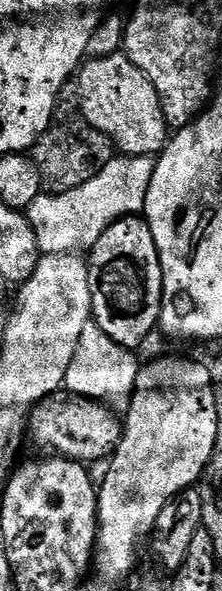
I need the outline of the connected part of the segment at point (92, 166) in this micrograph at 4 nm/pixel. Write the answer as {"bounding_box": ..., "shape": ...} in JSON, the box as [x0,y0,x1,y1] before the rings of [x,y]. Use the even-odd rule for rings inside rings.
{"bounding_box":[31,123,115,194],"shape":[[[61,123],[50,126],[37,139],[37,144],[31,148],[33,164],[41,174],[41,186],[48,194],[63,194],[68,190],[77,189],[79,185],[87,185],[95,173],[103,169],[115,158],[115,148],[111,140],[91,124]]]}

